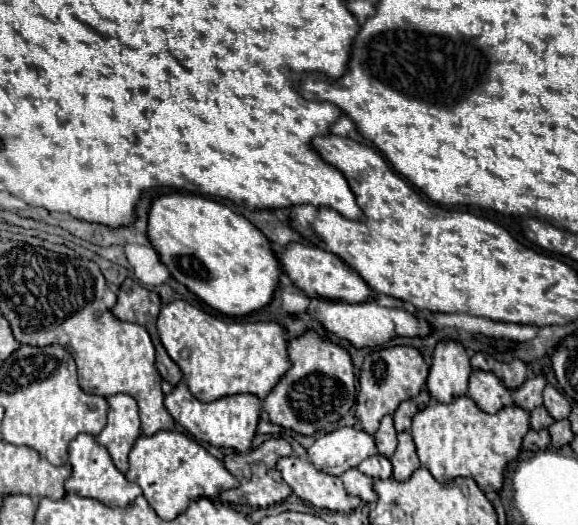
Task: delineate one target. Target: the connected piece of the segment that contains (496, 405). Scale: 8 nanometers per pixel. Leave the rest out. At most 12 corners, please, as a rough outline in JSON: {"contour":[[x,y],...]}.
{"contour":[[494,372],[470,376],[468,396],[494,414],[512,404],[512,392]]}

